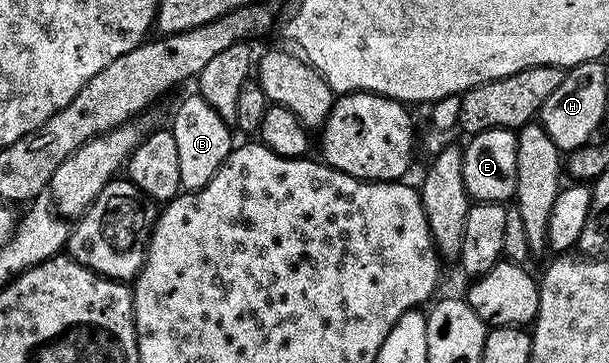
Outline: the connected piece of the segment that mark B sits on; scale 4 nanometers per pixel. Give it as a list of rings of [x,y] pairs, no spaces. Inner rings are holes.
[[[200,94],[192,95],[178,106],[173,124],[171,123],[171,131],[175,134],[175,143],[179,150],[179,182],[182,189],[190,192],[207,186],[207,182],[215,178],[219,166],[223,166],[235,147],[230,125],[225,124],[223,118],[219,118],[219,114],[211,110],[211,106],[207,106]]]

